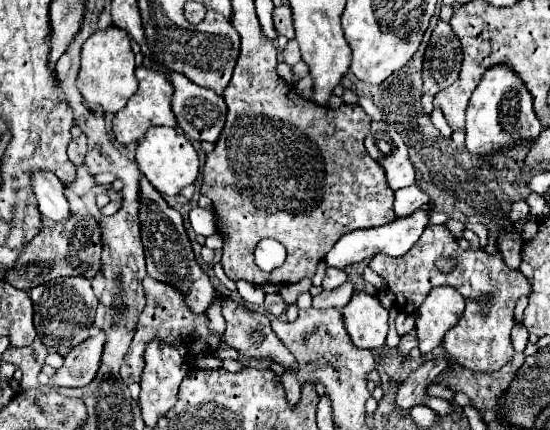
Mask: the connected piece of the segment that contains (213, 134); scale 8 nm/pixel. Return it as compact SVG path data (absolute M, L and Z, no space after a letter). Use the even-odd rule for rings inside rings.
M169 71L169 77L171 77L171 85L173 85L173 113L175 113L175 119L177 119L177 127L193 141L211 141L215 143L219 133L221 133L221 127L225 125L225 115L227 115L227 105L223 101L221 95L217 95L215 91L209 91L209 89L203 89L195 83L191 83L189 79L185 79L185 75L177 75L173 71Z

